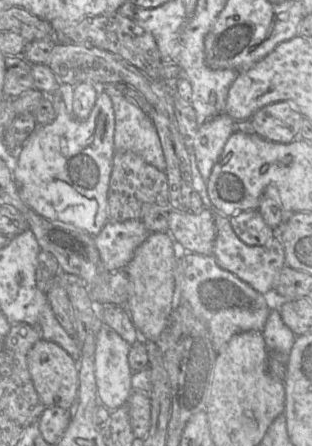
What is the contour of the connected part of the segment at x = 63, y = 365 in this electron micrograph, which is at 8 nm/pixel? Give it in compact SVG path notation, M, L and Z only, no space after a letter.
M36 342L27 355L27 364L34 388L46 407L72 410L78 398L79 370L74 360L63 348L53 342Z

